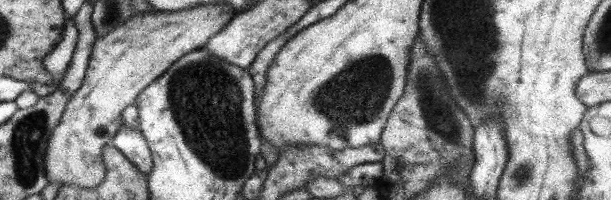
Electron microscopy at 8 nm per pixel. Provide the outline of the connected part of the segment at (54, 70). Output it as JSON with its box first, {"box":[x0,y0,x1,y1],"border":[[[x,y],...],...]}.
{"box":[43,18,78,84],"border":[[[71,18],[64,19],[62,28],[62,39],[58,41],[55,49],[49,53],[43,61],[46,73],[50,75],[50,84],[57,84],[61,81],[71,60],[75,48],[78,33]]]}

